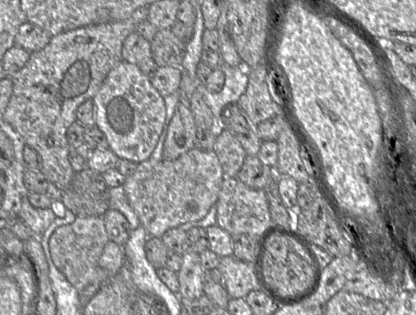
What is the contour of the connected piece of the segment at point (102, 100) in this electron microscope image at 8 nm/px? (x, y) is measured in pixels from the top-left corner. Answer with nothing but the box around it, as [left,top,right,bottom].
[92,61,166,163]

